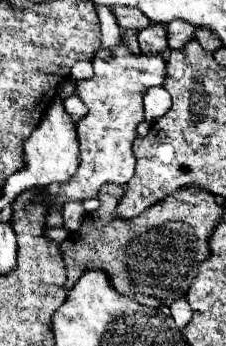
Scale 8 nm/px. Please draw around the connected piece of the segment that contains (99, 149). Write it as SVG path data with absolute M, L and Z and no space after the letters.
M121 41L115 49L97 49L91 59L95 75L77 83L77 95L89 109L77 125L79 137L79 169L65 183L47 187L47 197L63 205L65 201L85 201L99 193L101 185L125 185L135 173L135 157L131 151L137 125L143 121L143 95L149 87L161 87L167 77L163 55L135 55Z

